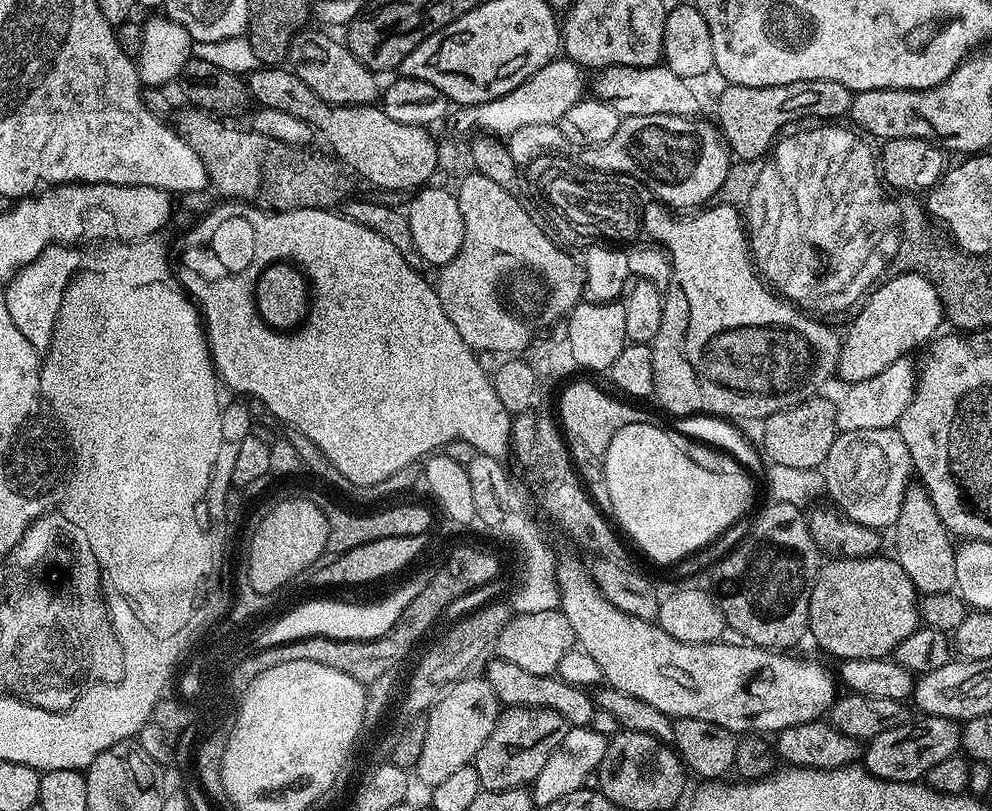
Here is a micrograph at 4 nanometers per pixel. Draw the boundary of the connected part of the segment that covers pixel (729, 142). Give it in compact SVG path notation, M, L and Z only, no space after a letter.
M799 80L786 86L761 88L729 84L714 105L715 123L729 153L737 161L756 162L771 153L778 137L787 129L784 127L795 120L817 116L817 121L832 122L840 118L836 116L847 117L853 95L846 86L829 80Z

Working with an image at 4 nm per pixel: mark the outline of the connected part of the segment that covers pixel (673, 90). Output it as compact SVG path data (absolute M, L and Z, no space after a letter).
M663 63L654 66L610 66L599 69L595 76L595 99L614 106L614 110L618 110L622 118L646 114L670 114L689 118L701 115L702 107L693 95L691 83L674 74L674 70L670 70Z

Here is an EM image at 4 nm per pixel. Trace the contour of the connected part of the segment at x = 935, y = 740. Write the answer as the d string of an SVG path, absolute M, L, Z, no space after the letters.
M917 715L909 718L894 730L882 730L873 740L867 741L862 752L862 767L872 776L890 782L920 782L937 762L957 755L961 751L961 725L950 718Z

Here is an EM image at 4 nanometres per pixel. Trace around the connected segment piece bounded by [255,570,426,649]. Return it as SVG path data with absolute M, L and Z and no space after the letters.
M416 570L405 584L398 585L389 596L384 596L373 604L347 604L344 600L308 600L305 604L290 609L285 616L278 617L257 638L255 647L269 648L311 636L325 636L335 640L377 640L392 629L398 618L402 618L406 606L410 606L410 602L414 602L414 598L418 598L422 590L426 590L426 574L423 570Z

